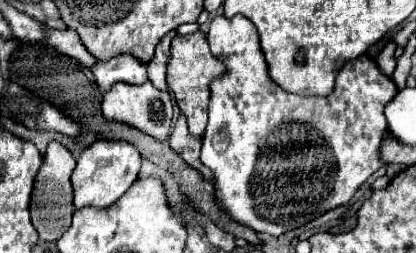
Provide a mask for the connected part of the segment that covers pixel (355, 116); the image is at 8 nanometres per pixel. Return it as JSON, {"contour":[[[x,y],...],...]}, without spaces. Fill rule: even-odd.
{"contour":[[[215,16],[211,20],[207,40],[211,54],[219,58],[227,70],[221,78],[211,82],[209,124],[203,134],[201,160],[215,172],[217,204],[237,222],[253,228],[259,234],[281,236],[287,230],[299,228],[315,220],[317,216],[347,204],[355,196],[359,186],[373,172],[385,166],[381,162],[381,142],[389,136],[389,126],[385,122],[383,110],[387,102],[393,100],[393,94],[397,94],[399,88],[389,76],[381,74],[373,58],[363,54],[357,60],[345,62],[345,66],[339,70],[333,94],[297,96],[285,92],[269,78],[257,30],[245,16]],[[297,126],[309,130],[309,136],[287,150],[281,134]]]}

